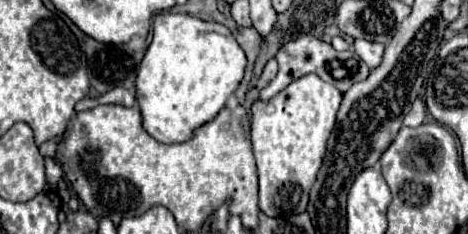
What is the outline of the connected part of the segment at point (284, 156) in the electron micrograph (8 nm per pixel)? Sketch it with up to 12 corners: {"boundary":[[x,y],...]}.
{"boundary":[[318,75],[252,105],[260,211],[302,213],[342,95]]}

